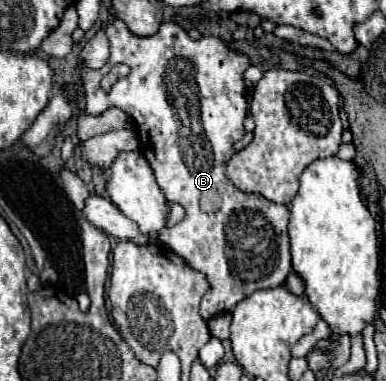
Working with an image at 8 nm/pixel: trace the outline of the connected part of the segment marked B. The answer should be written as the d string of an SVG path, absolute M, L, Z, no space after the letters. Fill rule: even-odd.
M114 19L104 27L104 33L110 41L108 63L102 69L90 69L84 63L80 63L78 67L86 93L86 113L98 117L112 105L128 113L138 131L140 151L154 169L154 175L158 179L158 185L162 185L166 199L172 203L180 203L186 209L184 221L180 221L176 227L166 227L160 233L160 243L170 247L192 269L200 271L206 277L210 287L200 303L202 319L208 321L214 315L232 311L242 299L258 289L282 285L292 271L288 243L288 207L272 203L262 195L244 193L230 185L230 181L226 179L226 163L234 155L232 145L244 137L242 121L246 117L248 103L244 97L246 85L242 73L250 65L250 59L230 49L218 37L202 37L194 41L186 33L186 29L176 23L162 23L158 33L152 37L136 37L128 31L124 21ZM116 63L126 63L130 67L130 75L120 79L110 93L104 93L100 89L100 77L104 77Z

